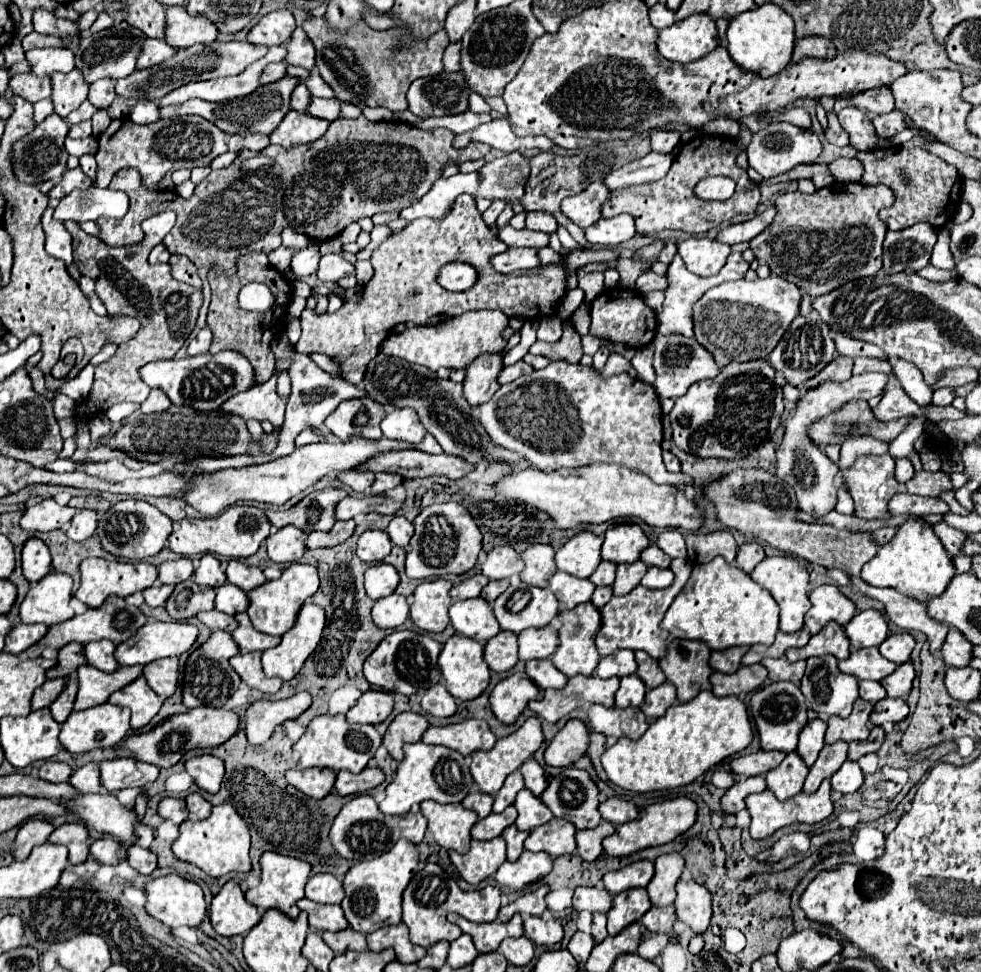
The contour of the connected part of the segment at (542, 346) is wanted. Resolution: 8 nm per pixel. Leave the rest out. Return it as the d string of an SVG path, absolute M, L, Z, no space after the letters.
M570 320L564 322L564 334L558 342L554 344L546 344L546 342L535 342L530 347L530 354L538 356L546 356L552 362L556 360L566 360L570 364L580 362L582 358L582 344L580 344L580 336L574 332L574 328L570 326Z

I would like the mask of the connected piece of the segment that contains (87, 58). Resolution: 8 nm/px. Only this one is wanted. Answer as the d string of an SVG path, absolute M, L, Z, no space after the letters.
M118 22L112 28L106 28L94 36L80 40L80 46L76 52L76 68L82 72L86 84L92 84L100 78L112 78L112 80L124 78L130 72L134 72L136 56L140 54L144 40L146 36L138 28L130 26L128 22Z

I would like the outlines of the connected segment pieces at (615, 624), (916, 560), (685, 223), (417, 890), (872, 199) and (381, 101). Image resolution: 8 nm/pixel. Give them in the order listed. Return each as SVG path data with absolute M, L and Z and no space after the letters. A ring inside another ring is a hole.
M687 558L673 559L670 569L673 571L675 578L666 590L664 588L662 590L648 590L644 586L636 586L626 596L612 596L612 600L600 610L602 624L600 624L600 630L598 630L598 636L596 636L596 648L598 648L600 656L608 656L608 654L612 654L616 650L622 650L622 648L644 650L656 660L666 656L666 648L668 648L668 642L672 638L666 630L660 628L660 622L664 618L664 612L670 608L672 600L676 598L676 594L684 588L686 580L690 578L692 564Z
M912 516L906 524L898 528L898 534L884 546L880 546L878 554L862 568L860 578L878 588L894 588L902 592L904 596L910 596L922 604L928 600L940 596L950 580L954 578L956 570L952 564L952 558L946 554L944 546L936 538L934 530L930 524L924 520Z
M742 126L738 138L734 138L732 142L726 138L718 138L718 136L704 136L704 134L696 136L680 150L676 160L672 162L672 168L668 170L668 174L662 180L612 190L608 200L602 204L602 218L612 218L616 214L626 212L634 218L638 234L652 234L652 232L662 232L662 230L682 230L682 232L696 236L696 234L704 234L704 232L712 230L714 226L722 224L724 220L734 218L736 214L754 212L760 202L760 190L748 178L746 170L742 170L734 162L738 152L742 152L750 144L750 140L752 140L752 134L746 126ZM716 174L724 174L736 182L734 196L724 202L698 200L694 196L696 182L706 176L716 176Z
M426 864L404 890L404 916L402 922L410 930L410 940L422 948L430 948L436 942L452 942L460 936L460 928L446 920L448 912L456 912L472 922L494 922L500 910L500 890L496 886L486 886L476 892L462 892L456 880L444 872L438 864Z
M834 182L832 186L820 188L814 194L802 194L798 190L778 194L774 198L774 206L776 206L774 224L770 224L770 228L766 228L754 240L750 240L750 250L760 262L768 264L772 272L776 272L788 282L794 282L812 298L828 294L850 280L874 276L882 270L882 242L888 228L884 222L880 222L878 210L890 206L892 202L894 202L894 194L890 188L864 186L860 182Z
M308 18L302 22L302 28L316 48L318 72L334 90L338 100L348 104L358 102L362 106L384 106L392 112L404 112L408 108L406 92L416 78L428 76L428 72L440 74L444 70L442 54L450 44L446 30L442 30L430 36L426 44L412 44L406 48L406 52L398 52L398 56L404 56L404 60L396 62L390 58L394 56L394 44L410 44L408 28L378 32L362 22L356 24L350 32L334 32L334 28L330 28L324 18Z

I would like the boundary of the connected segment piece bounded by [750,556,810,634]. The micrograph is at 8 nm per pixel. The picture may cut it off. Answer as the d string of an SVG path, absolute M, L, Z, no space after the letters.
M772 556L764 558L750 574L754 582L758 582L762 588L766 588L776 604L780 606L780 632L792 634L802 630L804 626L804 616L810 610L810 600L808 600L808 572L802 568L792 556Z

